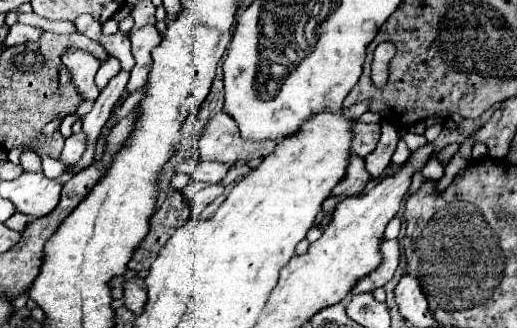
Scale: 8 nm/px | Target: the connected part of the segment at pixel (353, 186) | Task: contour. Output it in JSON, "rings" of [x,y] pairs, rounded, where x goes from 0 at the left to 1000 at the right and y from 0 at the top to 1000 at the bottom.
{"rings":[[[681,476],[677,482],[677,506],[673,506],[673,530],[669,543],[642,579],[642,604],[665,604],[665,598],[689,598],[704,579],[704,567],[720,549],[720,537],[708,518],[704,482],[696,476]]]}

